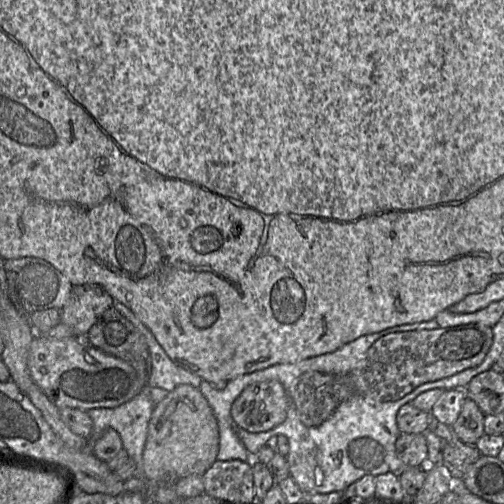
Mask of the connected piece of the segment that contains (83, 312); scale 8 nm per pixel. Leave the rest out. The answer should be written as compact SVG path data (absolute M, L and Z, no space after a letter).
M77 285L72 287L70 298L61 309L61 322L68 326L74 337L84 338L103 312L113 306L112 297L98 285Z

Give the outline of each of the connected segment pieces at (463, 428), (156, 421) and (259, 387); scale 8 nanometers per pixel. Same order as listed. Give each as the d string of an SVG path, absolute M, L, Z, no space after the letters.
M466 398L457 420L451 425L454 435L462 442L475 445L484 433L485 414L471 399Z
M177 386L154 406L143 451L142 476L148 482L173 483L181 478L203 475L217 461L219 426L199 388Z
M277 380L247 386L231 406L232 419L250 433L260 433L280 425L287 416L290 399Z

